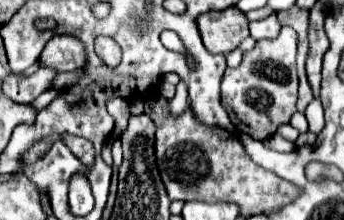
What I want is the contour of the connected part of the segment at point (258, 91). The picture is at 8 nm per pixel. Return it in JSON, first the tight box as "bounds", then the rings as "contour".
{"bounds":[221,27,297,141],"contour":[[[283,27],[281,33],[271,41],[257,41],[257,45],[243,53],[239,67],[227,67],[221,81],[221,103],[229,113],[231,123],[251,135],[257,141],[271,137],[279,125],[289,123],[295,113],[297,101],[297,33],[291,27]]]}

